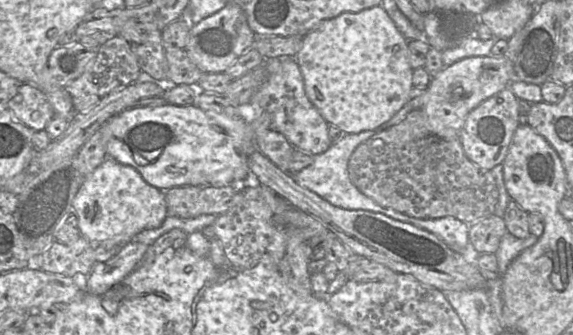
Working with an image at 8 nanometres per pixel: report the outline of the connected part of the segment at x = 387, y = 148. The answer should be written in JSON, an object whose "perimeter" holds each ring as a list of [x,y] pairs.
{"perimeter":[[[424,109],[411,111],[406,118],[362,143],[352,153],[348,163],[352,184],[365,196],[384,208],[417,219],[453,217],[466,224],[494,215],[499,191],[490,171],[482,170],[465,155],[457,137],[439,137],[426,127]]]}

